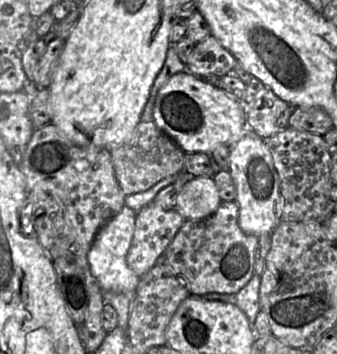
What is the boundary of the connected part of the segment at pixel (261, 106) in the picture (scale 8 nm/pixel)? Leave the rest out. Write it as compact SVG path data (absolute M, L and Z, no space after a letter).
M266 89L255 101L245 104L247 126L261 138L268 138L288 127L292 107Z

